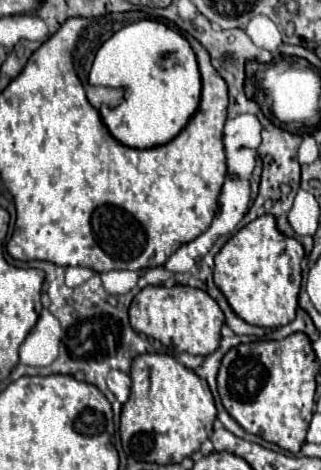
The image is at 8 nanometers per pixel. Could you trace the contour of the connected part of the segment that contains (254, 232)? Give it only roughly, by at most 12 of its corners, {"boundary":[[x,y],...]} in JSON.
{"boundary":[[272,214],[214,258],[214,282],[254,326],[296,318],[304,248]]}

